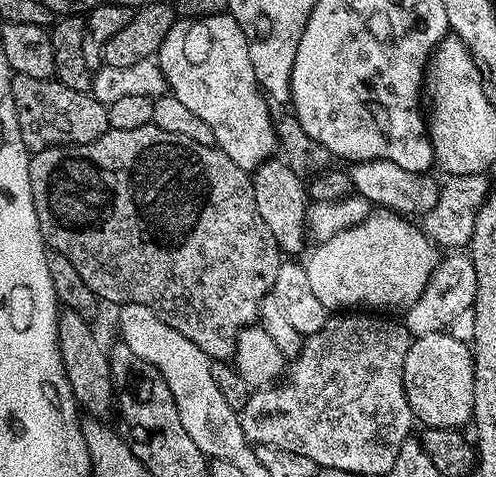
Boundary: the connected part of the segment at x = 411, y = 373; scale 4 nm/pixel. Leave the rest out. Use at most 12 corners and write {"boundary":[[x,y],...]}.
{"boundary":[[452,331],[416,337],[403,390],[425,428],[473,418],[473,349]]}

